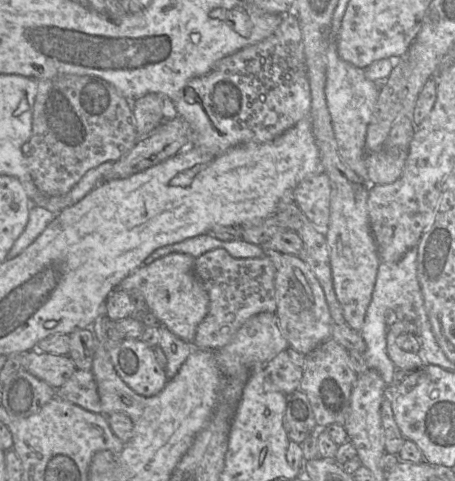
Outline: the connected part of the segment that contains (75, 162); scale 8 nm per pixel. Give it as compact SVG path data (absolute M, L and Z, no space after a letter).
M61 75L37 81L31 137L23 147L37 188L50 196L67 194L90 169L106 161L116 162L138 142L131 101L110 83L94 76Z

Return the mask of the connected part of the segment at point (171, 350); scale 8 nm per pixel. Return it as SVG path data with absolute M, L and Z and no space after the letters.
M163 323L159 327L159 345L167 358L166 376L171 380L180 370L189 355L197 348L173 334Z

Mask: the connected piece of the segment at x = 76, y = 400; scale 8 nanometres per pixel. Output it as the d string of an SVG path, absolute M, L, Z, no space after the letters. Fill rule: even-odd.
M76 369L55 396L93 413L102 413L97 384L91 370Z

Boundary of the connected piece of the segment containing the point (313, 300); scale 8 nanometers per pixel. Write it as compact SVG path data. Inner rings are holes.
M265 250L275 265L276 316L291 348L307 356L332 338L332 317L324 290L309 265L299 256Z

